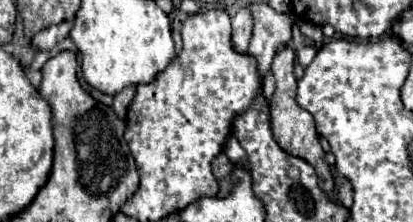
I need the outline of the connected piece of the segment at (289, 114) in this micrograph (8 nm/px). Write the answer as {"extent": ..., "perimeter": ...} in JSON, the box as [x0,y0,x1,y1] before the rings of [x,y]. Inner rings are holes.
{"extent":[270,47,334,193],"perimeter":[[[284,47],[280,49],[276,55],[274,55],[274,61],[272,61],[272,75],[276,79],[276,91],[274,91],[274,97],[272,97],[272,103],[270,103],[270,121],[272,121],[272,133],[274,133],[274,139],[278,141],[278,145],[282,149],[286,149],[286,153],[290,155],[298,155],[302,159],[306,159],[318,173],[318,185],[322,191],[330,193],[334,189],[334,181],[332,181],[332,173],[330,173],[330,167],[326,165],[324,161],[324,151],[322,151],[322,145],[318,141],[318,133],[316,133],[316,125],[314,125],[314,117],[302,109],[298,103],[296,103],[296,77],[292,73],[294,69],[294,59],[296,59],[296,53],[290,49],[290,47]]]}

